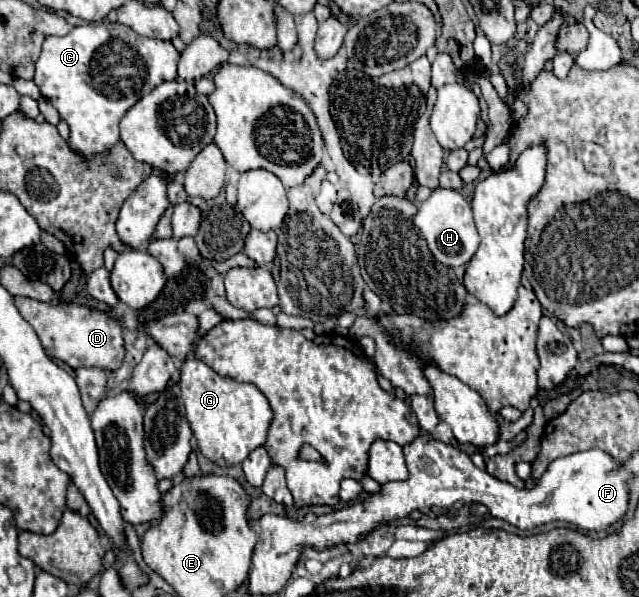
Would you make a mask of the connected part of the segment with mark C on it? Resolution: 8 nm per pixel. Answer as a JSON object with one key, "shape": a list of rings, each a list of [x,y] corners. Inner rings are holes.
{"shape":[[[94,22],[76,26],[66,36],[48,36],[36,62],[34,82],[68,122],[70,150],[94,158],[120,142],[118,124],[144,94],[176,78],[178,60],[180,54],[172,42],[142,38],[120,22]]]}

